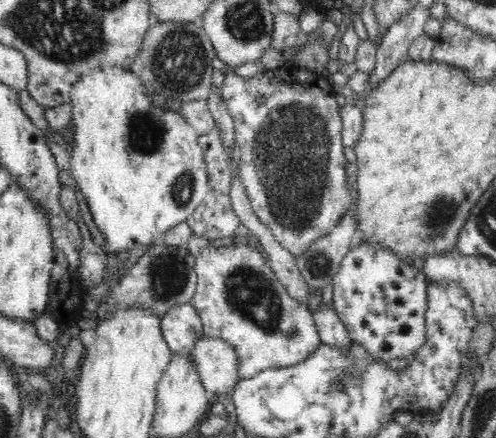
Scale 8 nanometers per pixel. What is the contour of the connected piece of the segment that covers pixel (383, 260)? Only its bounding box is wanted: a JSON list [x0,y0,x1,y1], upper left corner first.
[333,242,427,368]

